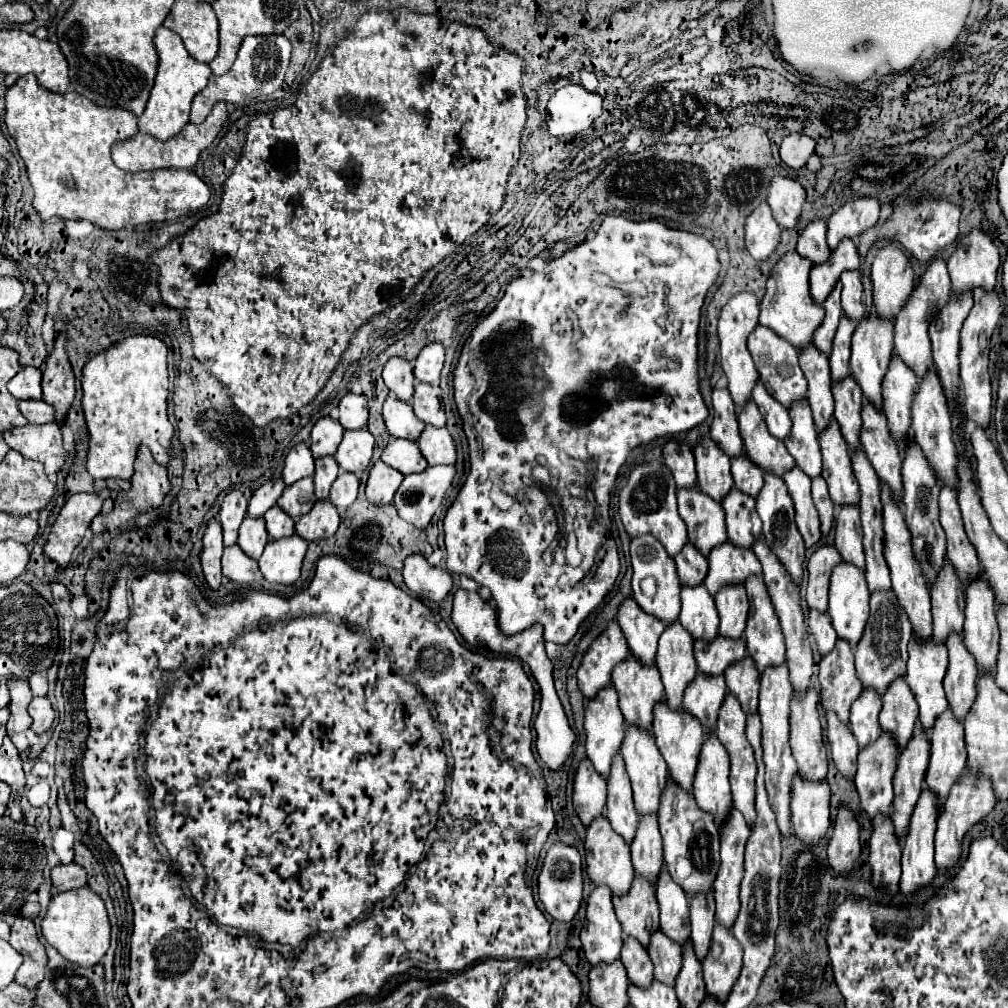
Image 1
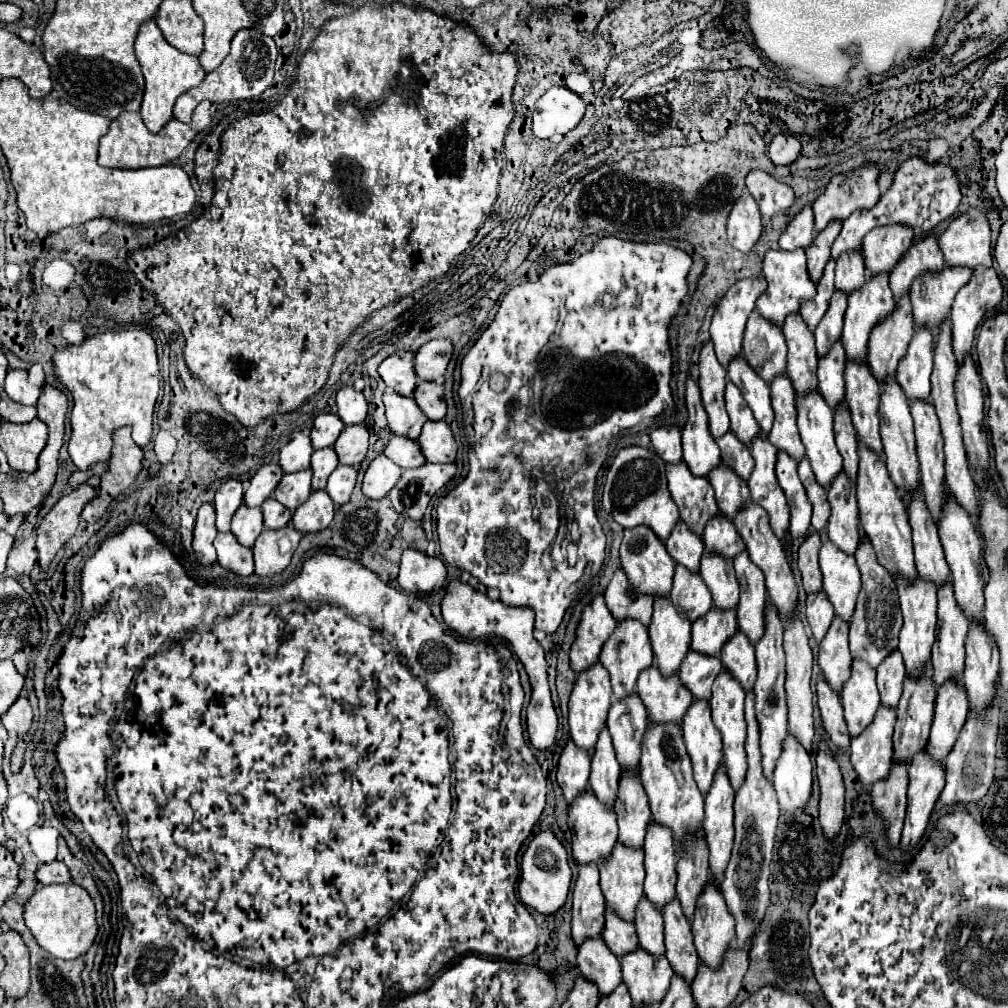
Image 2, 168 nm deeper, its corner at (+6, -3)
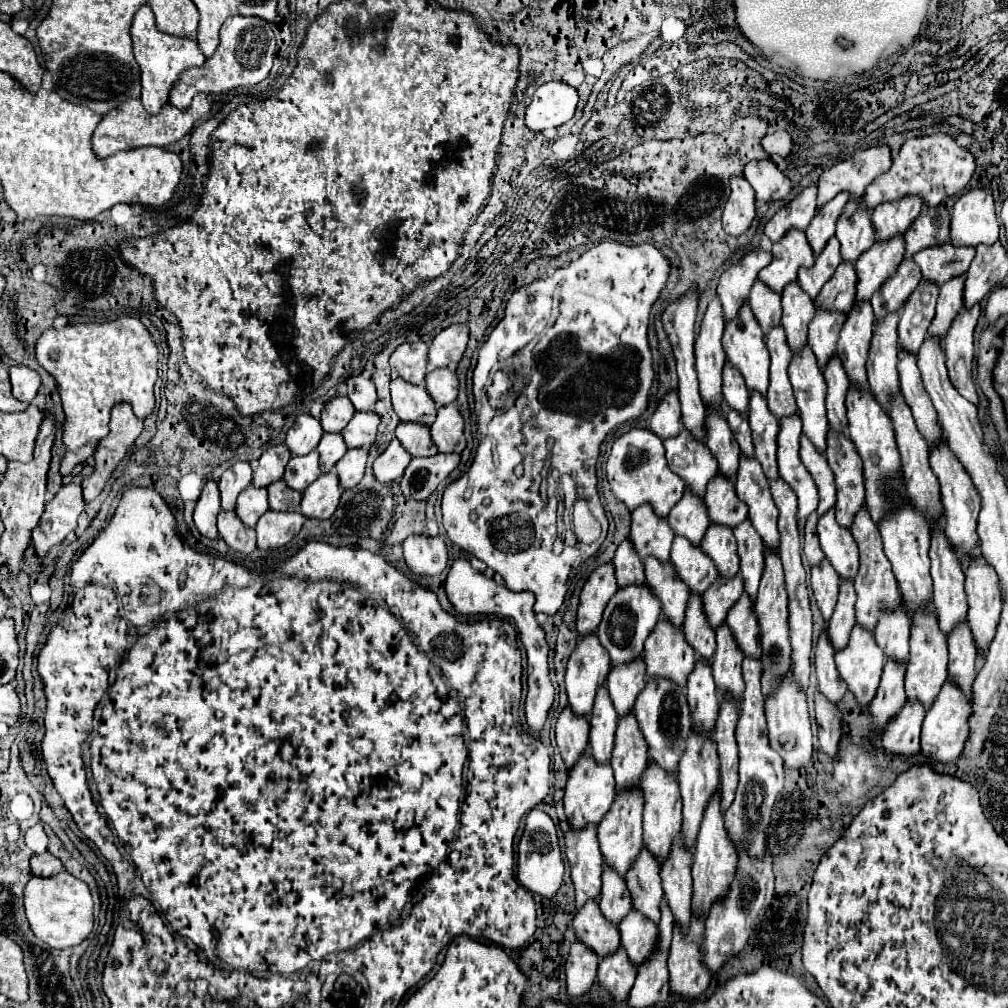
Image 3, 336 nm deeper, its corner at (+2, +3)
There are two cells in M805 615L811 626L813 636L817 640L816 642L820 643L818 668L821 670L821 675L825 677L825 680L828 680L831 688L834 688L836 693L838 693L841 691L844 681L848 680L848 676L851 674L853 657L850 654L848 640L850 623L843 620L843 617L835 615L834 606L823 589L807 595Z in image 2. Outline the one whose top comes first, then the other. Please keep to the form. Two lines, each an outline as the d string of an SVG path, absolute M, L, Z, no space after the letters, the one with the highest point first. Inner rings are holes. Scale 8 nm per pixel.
M823 589L807 595L805 615L811 626L813 636L817 640L816 642L821 643L835 617L834 606Z
M835 615L827 634L821 640L818 652L818 668L821 675L828 680L828 684L836 693L841 691L844 681L848 680L851 674L853 657L849 649L849 629L850 623Z

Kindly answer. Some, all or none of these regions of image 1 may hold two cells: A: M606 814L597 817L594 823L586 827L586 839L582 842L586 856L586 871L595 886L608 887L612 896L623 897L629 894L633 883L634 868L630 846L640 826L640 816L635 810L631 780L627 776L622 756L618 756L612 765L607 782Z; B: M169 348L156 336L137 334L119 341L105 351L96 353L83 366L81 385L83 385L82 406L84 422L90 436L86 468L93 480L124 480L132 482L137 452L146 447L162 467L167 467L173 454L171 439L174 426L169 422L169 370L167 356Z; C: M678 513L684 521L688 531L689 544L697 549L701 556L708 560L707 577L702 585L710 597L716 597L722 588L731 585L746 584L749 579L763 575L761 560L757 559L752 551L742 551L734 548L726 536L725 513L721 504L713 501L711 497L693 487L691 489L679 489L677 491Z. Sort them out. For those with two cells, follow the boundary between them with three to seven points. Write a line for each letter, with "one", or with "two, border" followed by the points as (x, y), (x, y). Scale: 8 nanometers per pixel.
A: two, border (605, 814), (610, 826), (630, 845)
B: one
C: two, border (727, 539), (716, 547), (708, 557)

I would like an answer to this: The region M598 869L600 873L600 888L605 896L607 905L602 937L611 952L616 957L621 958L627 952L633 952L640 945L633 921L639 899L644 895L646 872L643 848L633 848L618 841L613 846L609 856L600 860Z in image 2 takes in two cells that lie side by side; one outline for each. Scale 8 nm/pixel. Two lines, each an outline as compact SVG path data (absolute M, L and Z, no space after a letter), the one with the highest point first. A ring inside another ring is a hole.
M618 841L613 846L609 856L600 860L598 869L600 873L600 888L605 896L606 905L614 909L614 912L623 917L623 920L633 922L639 899L644 895L646 872L643 848L633 848Z
M608 906L604 915L602 937L611 952L620 958L640 945L634 923L623 920L623 917Z

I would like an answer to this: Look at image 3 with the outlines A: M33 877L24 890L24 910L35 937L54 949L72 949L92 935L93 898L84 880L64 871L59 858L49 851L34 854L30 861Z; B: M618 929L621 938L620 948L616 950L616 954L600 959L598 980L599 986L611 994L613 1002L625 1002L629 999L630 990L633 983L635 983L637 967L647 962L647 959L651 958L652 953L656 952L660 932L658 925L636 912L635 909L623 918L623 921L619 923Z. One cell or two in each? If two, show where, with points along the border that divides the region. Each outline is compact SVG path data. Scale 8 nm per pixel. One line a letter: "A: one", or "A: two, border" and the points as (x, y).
A: two, border (64, 871), (47, 876), (33, 876)
B: two, border (620, 947), (628, 957), (636, 967)

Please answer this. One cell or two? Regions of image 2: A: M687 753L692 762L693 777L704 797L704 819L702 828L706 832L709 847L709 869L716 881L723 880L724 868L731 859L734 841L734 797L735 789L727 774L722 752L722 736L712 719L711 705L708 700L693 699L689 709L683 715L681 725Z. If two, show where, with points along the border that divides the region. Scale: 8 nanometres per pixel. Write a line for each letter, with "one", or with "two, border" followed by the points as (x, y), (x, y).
A: two, border (722, 761), (714, 772), (710, 788), (703, 796)

